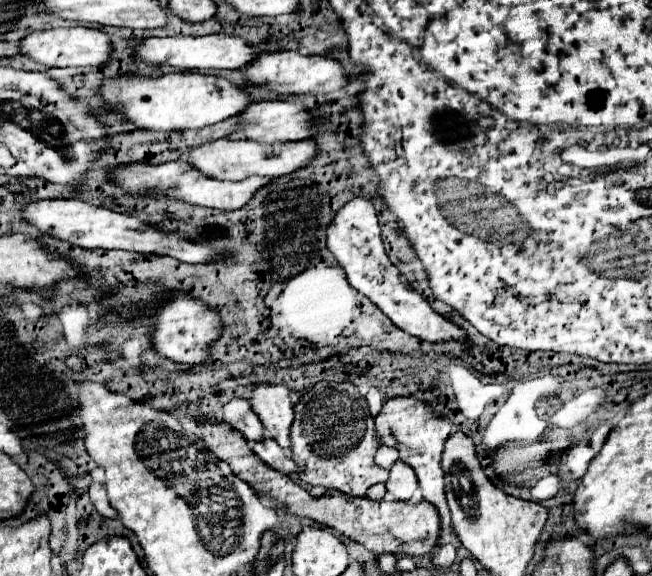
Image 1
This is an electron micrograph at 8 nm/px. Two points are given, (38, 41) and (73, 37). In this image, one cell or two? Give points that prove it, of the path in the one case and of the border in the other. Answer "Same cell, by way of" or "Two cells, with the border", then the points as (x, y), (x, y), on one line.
Same cell, by way of (55, 46)

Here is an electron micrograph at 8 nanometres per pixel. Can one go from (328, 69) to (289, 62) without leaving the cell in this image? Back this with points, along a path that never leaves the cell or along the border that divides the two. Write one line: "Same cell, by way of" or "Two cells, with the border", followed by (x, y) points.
Same cell, by way of (309, 71)

